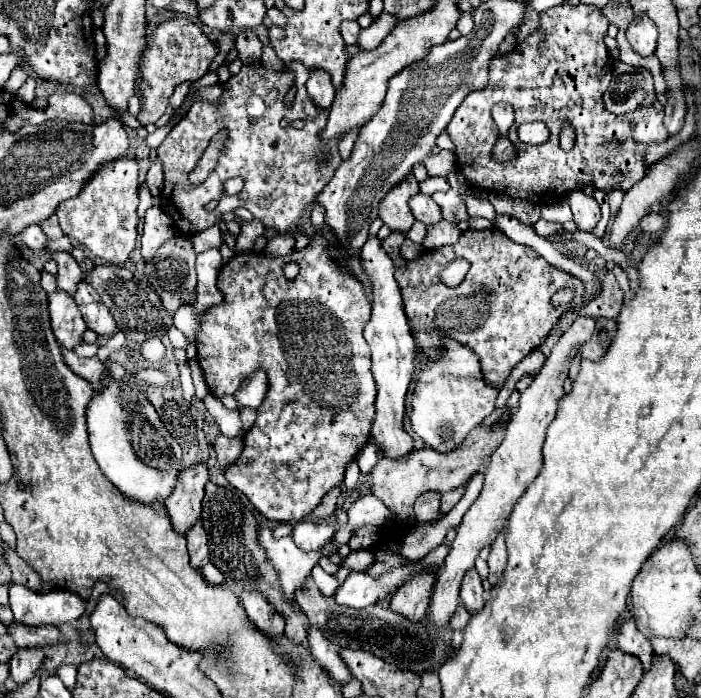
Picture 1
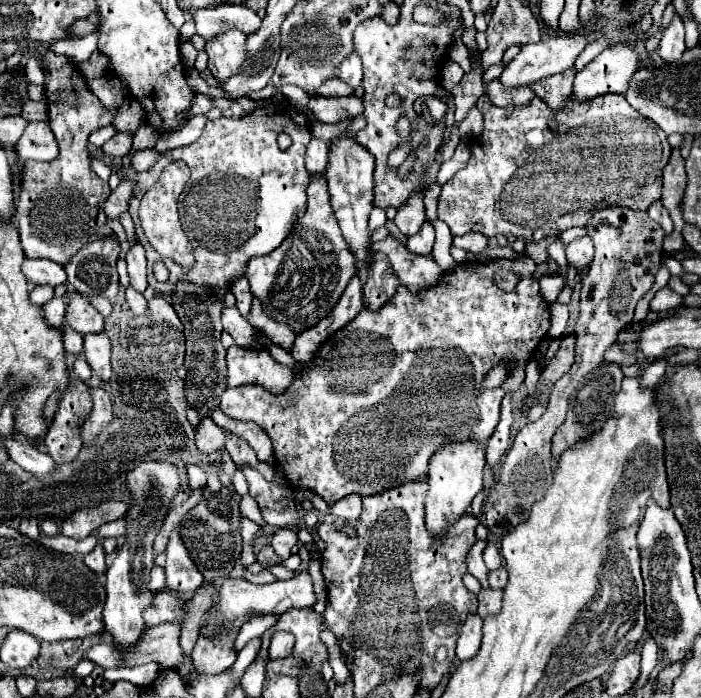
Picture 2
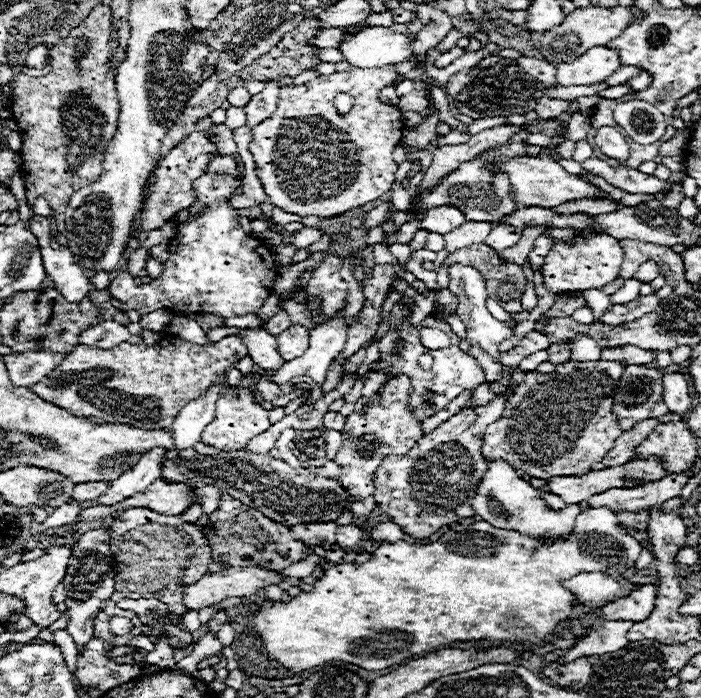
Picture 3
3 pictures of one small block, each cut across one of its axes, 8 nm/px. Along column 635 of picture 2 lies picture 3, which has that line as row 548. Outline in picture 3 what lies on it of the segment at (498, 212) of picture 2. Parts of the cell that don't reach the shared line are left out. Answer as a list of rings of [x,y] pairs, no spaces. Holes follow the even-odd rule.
[[[134,508],[120,514],[120,518],[108,528],[110,530],[110,552],[114,558],[114,576],[116,576],[116,594],[108,600],[106,608],[94,618],[94,636],[110,642],[114,646],[128,644],[134,636],[142,634],[144,624],[132,610],[122,610],[116,606],[120,598],[156,598],[168,606],[172,614],[184,614],[188,608],[184,606],[182,586],[198,582],[208,564],[210,564],[210,546],[204,538],[202,526],[188,524],[180,516],[166,516],[158,512],[150,512],[148,508]],[[110,616],[128,616],[134,622],[134,630],[130,636],[114,636],[108,630]]]

